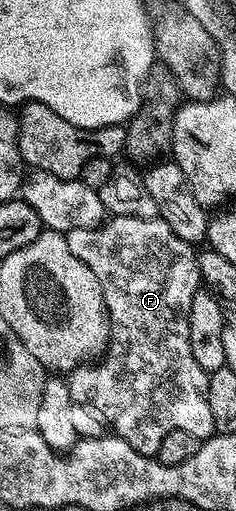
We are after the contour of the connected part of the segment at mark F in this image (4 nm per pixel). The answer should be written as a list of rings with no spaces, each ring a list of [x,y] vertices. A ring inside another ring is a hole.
[[[108,217],[93,228],[66,231],[69,252],[89,268],[103,289],[109,323],[109,341],[103,359],[87,360],[70,371],[66,379],[71,400],[80,411],[104,422],[116,438],[124,438],[137,452],[158,455],[162,441],[171,432],[206,440],[212,437],[215,425],[207,399],[208,371],[197,364],[189,345],[189,308],[193,296],[201,289],[199,255],[190,242],[181,240],[162,218]]]

